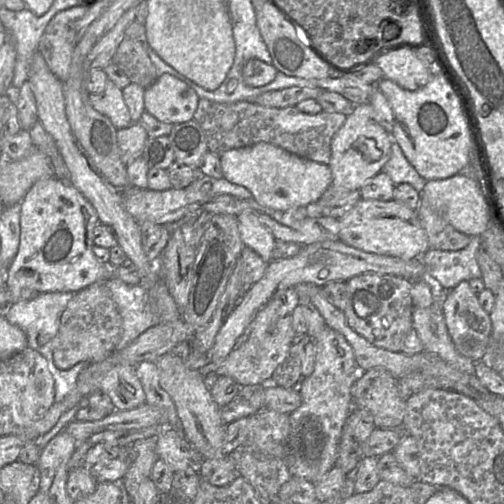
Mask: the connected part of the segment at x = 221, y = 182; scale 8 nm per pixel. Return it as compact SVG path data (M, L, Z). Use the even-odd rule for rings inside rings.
M208 175L201 176L187 187L186 206L201 206L214 199L218 195L228 194L239 199L252 198L251 192L245 187L232 183L227 179L214 178Z

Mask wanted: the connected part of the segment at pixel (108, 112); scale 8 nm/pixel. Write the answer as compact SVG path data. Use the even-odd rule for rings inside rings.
M109 78L102 92L89 94L89 101L99 113L111 121L117 131L132 124L122 89Z

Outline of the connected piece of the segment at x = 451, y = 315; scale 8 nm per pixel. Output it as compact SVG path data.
M468 281L459 283L443 298L443 314L446 328L457 352L474 363L479 362L487 353L492 326L490 314L479 304L477 294L471 289Z

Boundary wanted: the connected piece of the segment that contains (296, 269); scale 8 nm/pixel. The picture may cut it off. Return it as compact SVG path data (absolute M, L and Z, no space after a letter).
M324 241L302 247L299 254L285 259L271 260L263 277L243 294L238 304L227 317L208 352L211 362L222 362L233 349L236 340L256 317L258 312L277 294L299 283L323 286L330 281L347 281L366 273L393 275L409 281L421 281L427 275L420 259L404 260L396 257L368 253L344 244L341 241Z

